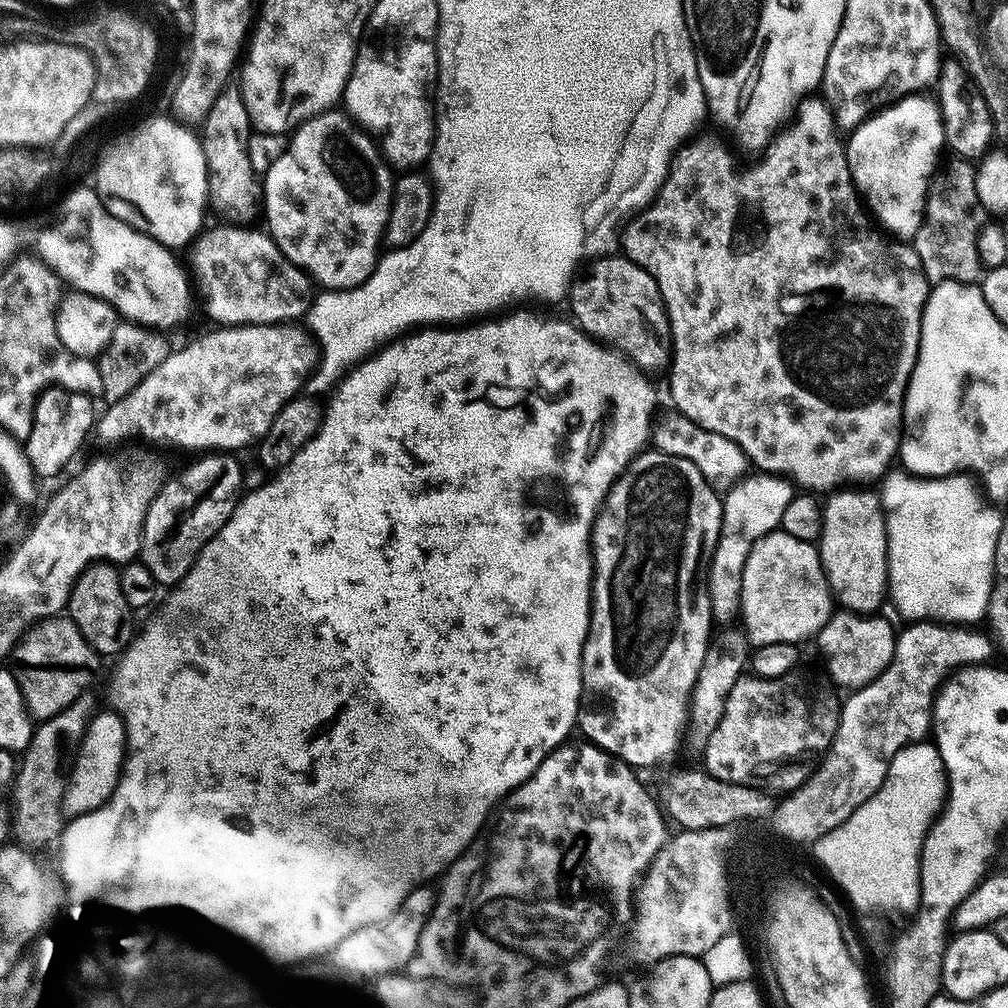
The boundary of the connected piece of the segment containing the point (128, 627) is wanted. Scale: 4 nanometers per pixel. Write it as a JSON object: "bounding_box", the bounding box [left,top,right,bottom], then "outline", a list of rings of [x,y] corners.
{"bounding_box":[66,562,134,657],"outline":[[[111,562],[89,564],[81,572],[71,592],[67,593],[66,600],[68,619],[74,621],[88,645],[101,657],[115,657],[128,647],[134,635],[134,610],[126,602],[126,598],[122,598],[122,582],[117,565]]]}

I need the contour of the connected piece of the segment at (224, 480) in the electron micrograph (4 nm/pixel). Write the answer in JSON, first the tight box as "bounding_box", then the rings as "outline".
{"bounding_box":[139,454,244,586],"outline":[[[216,454],[201,455],[199,458],[193,459],[187,466],[181,467],[175,474],[170,475],[160,488],[160,492],[150,502],[150,510],[144,519],[144,533],[142,534],[142,542],[140,543],[139,559],[150,570],[150,574],[154,574],[154,578],[162,586],[175,586],[179,584],[181,578],[190,570],[190,566],[194,566],[196,555],[202,550],[202,546],[206,546],[206,542],[210,542],[210,538],[214,538],[214,534],[218,534],[218,530],[222,530],[222,526],[230,518],[230,514],[236,508],[236,501],[239,500],[242,495],[242,487],[240,488],[240,483],[243,482],[244,476],[240,473],[239,462],[232,456],[212,455]]]}

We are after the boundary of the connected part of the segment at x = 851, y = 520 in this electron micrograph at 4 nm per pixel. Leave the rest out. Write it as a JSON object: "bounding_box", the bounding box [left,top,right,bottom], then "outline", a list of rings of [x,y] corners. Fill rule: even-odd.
{"bounding_box":[818,504,888,614],"outline":[[[827,504],[823,505],[824,525],[820,531],[818,547],[820,561],[832,591],[833,601],[841,609],[861,614],[876,614],[880,603],[888,596],[888,522],[886,512],[876,504]]]}

